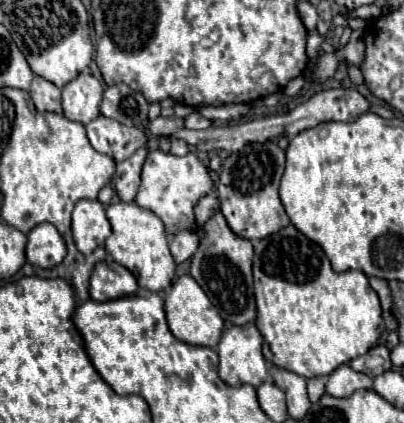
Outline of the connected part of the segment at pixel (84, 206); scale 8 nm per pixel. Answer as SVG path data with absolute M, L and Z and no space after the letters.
M80 200L74 206L74 212L72 212L72 236L74 236L76 248L82 254L90 254L94 248L104 246L104 240L110 236L110 232L112 230L110 230L110 222L106 218L106 210L98 200Z

